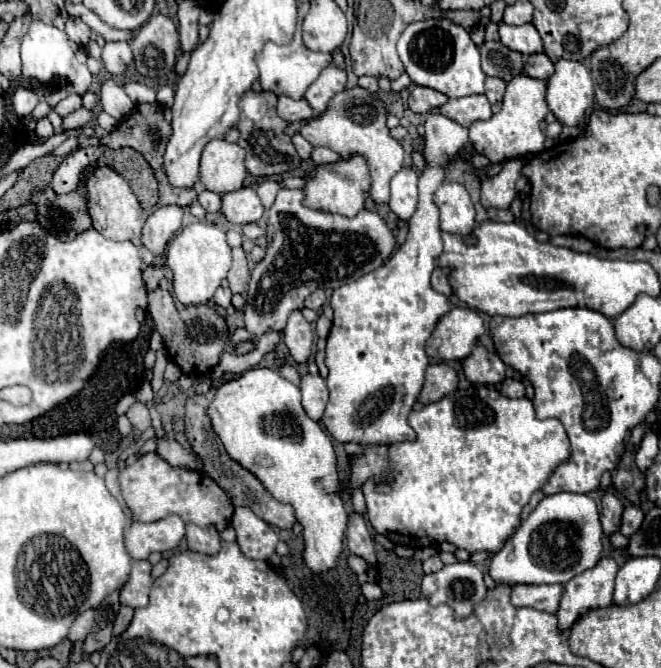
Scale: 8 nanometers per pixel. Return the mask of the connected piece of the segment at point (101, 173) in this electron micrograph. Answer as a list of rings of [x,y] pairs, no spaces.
[[[99,166],[87,178],[87,192],[89,192],[89,214],[91,214],[91,220],[97,232],[117,242],[127,240],[127,242],[133,242],[135,246],[141,246],[139,234],[141,234],[141,226],[145,224],[149,212],[139,206],[127,182],[111,168]]]

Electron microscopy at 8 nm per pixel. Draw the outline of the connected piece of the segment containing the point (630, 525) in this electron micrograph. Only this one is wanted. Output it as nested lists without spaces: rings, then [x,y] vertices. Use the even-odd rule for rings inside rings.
[[[627,506],[623,510],[623,516],[621,516],[621,526],[619,526],[619,532],[623,536],[631,536],[633,532],[639,530],[643,522],[643,510],[637,508],[637,506]]]

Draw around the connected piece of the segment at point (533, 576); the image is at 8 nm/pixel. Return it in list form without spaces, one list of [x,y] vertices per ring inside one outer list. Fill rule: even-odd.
[[[559,492],[553,496],[545,496],[537,508],[527,516],[521,528],[515,532],[505,546],[493,554],[489,564],[489,576],[499,584],[567,584],[573,576],[593,568],[603,552],[603,528],[599,522],[599,508],[593,498],[587,494],[573,494],[573,492]]]

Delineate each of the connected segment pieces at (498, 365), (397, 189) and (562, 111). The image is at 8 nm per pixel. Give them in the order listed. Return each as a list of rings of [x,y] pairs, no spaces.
[[[475,344],[471,356],[463,360],[463,372],[473,384],[497,384],[505,378],[505,364],[495,352]]]
[[[401,168],[391,180],[389,208],[401,218],[409,220],[417,208],[417,172],[413,168]]]
[[[559,60],[555,64],[555,74],[549,78],[547,104],[549,104],[549,110],[563,126],[577,126],[579,120],[585,116],[585,110],[593,104],[593,80],[589,70],[579,62]]]

